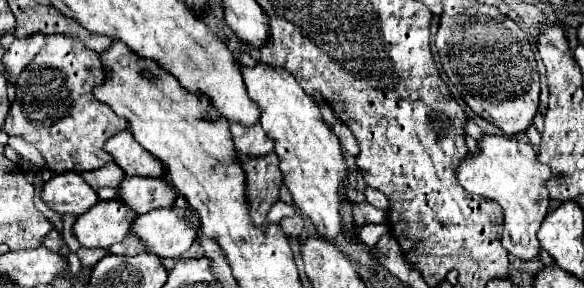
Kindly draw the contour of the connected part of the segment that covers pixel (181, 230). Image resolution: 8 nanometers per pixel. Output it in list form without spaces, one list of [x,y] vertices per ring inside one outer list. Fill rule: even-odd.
[[[160,208],[140,214],[130,224],[130,234],[140,238],[158,258],[180,258],[196,240],[196,228],[188,222],[188,210]]]

